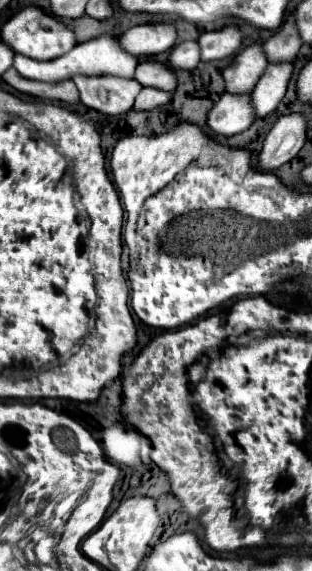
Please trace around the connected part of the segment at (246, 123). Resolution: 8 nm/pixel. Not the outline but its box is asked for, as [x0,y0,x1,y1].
[207,93,255,137]

